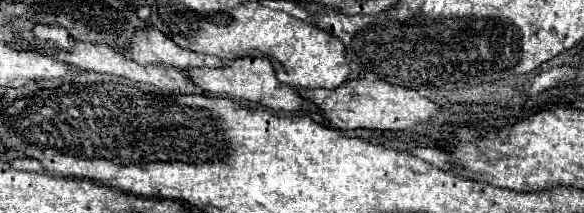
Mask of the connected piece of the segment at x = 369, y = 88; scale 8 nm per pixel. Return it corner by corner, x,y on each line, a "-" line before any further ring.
346,80
334,90
298,90
300,96
314,102
320,108
324,120
340,130
374,128
374,130
404,130
416,122
426,122
438,110
436,104
418,96
414,90
390,86
374,80

